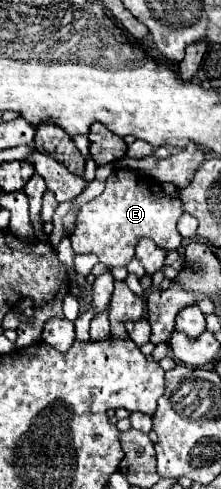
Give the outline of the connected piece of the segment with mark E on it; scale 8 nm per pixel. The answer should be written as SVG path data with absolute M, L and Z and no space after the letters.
M115 168L106 179L104 191L80 207L78 225L70 241L76 253L94 253L106 267L124 267L132 261L140 237L150 237L156 245L168 251L178 249L182 235L178 233L176 223L182 213L180 191L168 195L154 179L124 168L116 171Z

